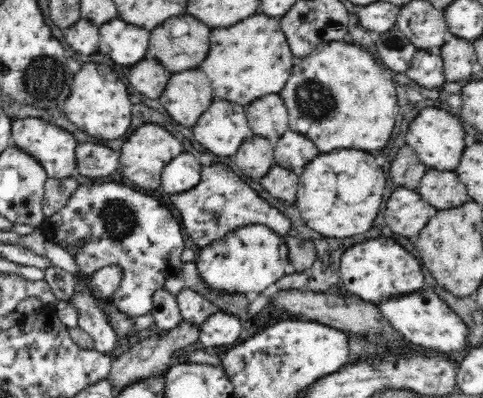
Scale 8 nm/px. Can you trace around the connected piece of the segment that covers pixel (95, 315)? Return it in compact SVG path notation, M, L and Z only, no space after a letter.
M77 289L70 298L70 302L79 311L78 326L91 335L93 348L97 352L111 355L113 351L118 349L120 339L91 295L79 293Z

